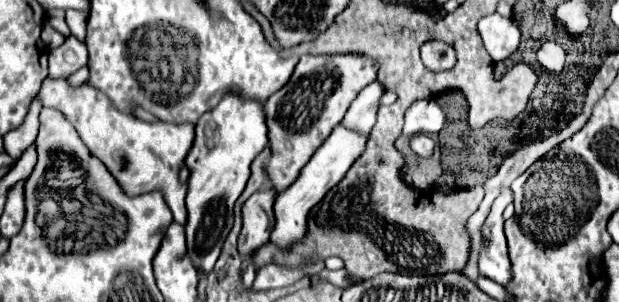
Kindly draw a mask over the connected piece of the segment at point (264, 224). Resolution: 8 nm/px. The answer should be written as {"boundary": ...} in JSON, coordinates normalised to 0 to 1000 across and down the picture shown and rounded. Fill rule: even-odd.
{"boundary":[[[423,626],[423,632],[414,632],[414,646],[407,646],[394,672],[394,692],[391,692],[394,745],[384,791],[388,844],[401,844],[433,805],[439,772],[446,646],[449,646],[446,626]]]}

